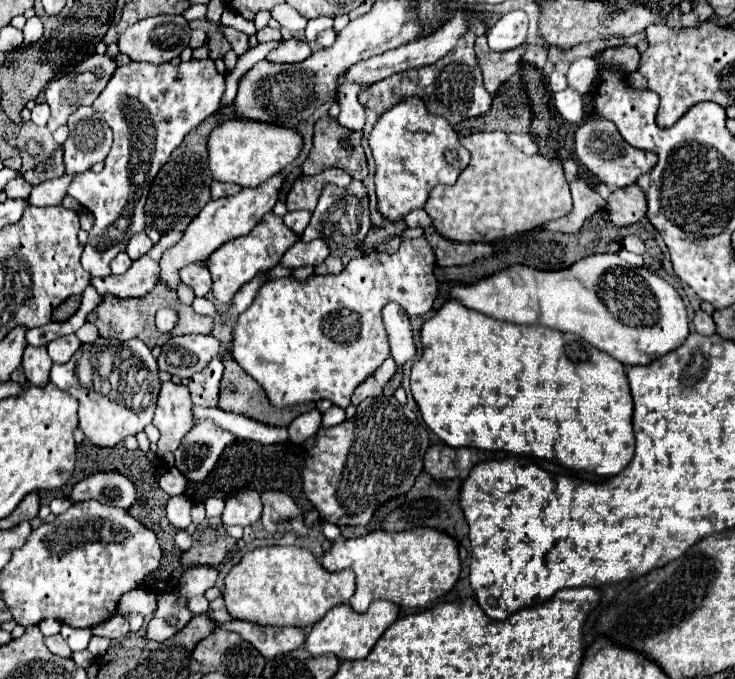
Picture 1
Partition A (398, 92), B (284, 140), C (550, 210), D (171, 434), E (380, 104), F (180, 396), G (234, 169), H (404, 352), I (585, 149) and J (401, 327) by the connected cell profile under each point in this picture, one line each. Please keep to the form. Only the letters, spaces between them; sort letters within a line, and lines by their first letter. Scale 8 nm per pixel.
A E
B G
C
D F
H J
I

